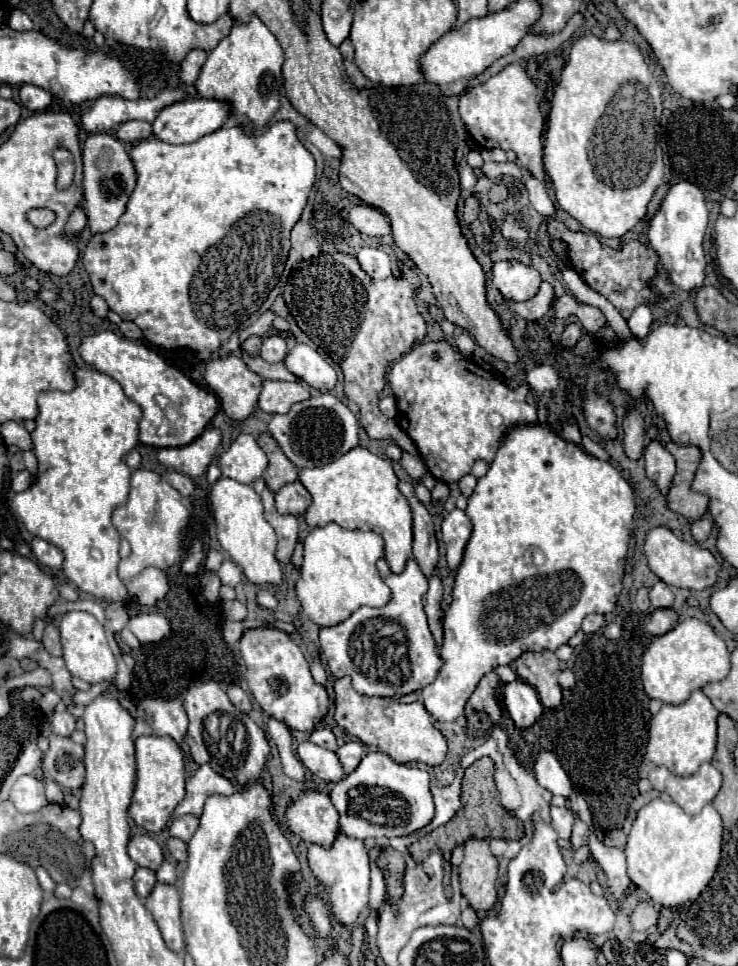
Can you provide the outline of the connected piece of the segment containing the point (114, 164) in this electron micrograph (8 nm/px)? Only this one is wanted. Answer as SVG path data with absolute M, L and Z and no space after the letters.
M88 134L84 148L82 148L82 160L84 160L84 212L88 216L88 228L98 232L112 230L120 216L126 210L126 202L136 186L136 170L130 160L130 154L126 146L112 134Z

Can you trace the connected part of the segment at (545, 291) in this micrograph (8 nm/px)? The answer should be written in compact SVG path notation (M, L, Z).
M542 282L542 286L540 286L538 294L534 296L534 300L526 300L526 302L506 302L506 308L510 308L512 312L516 312L520 318L532 322L532 320L540 320L548 312L552 300L554 300L552 284Z

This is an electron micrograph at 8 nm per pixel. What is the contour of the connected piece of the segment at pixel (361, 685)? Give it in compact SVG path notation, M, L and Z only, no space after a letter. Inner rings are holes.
M382 558L378 560L378 570L382 580L392 588L390 604L384 608L360 608L344 622L320 628L320 654L326 658L332 676L350 676L352 686L362 696L398 698L430 684L444 660L426 622L422 598L428 590L428 580L422 576L416 560L410 558L402 574L392 574Z

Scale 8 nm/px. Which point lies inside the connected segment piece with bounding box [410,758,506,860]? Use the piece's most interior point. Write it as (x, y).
(482, 816)

